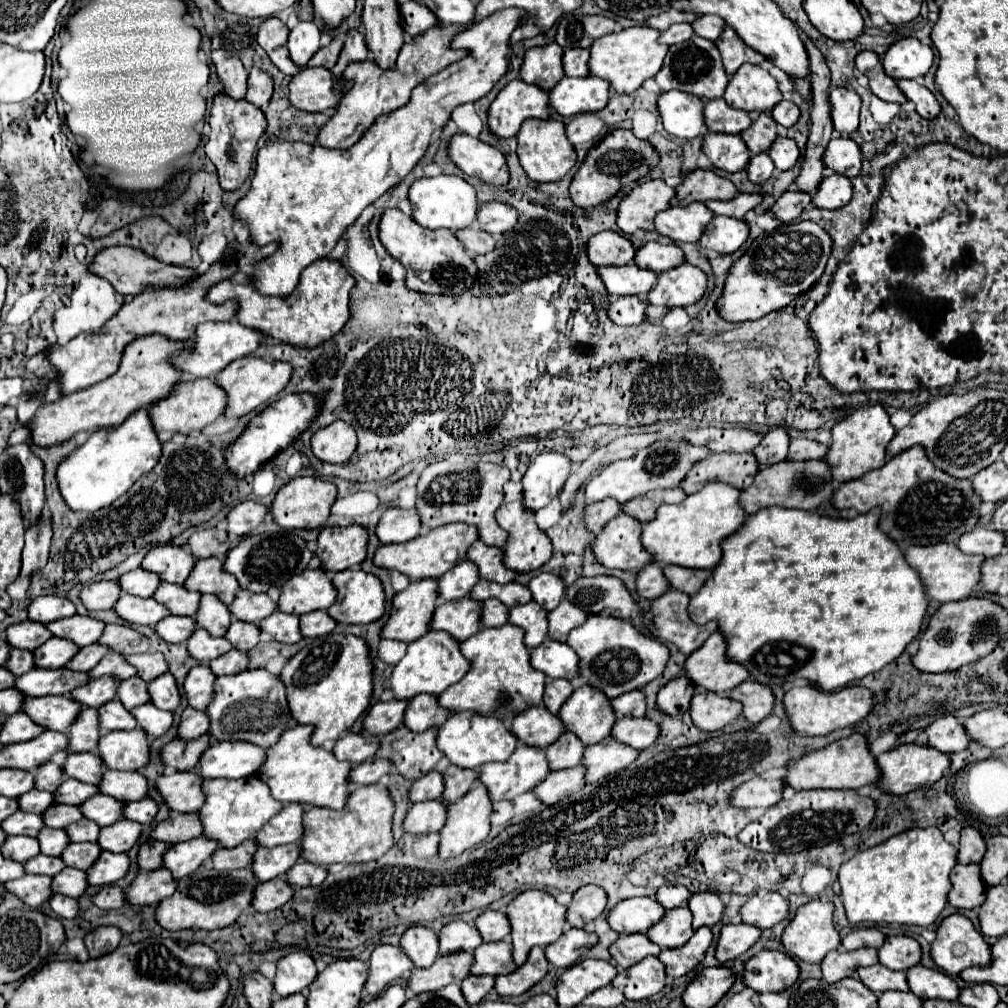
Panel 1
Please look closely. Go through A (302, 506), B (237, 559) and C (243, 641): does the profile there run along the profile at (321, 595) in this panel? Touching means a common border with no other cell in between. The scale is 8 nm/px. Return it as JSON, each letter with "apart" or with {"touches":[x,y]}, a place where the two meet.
{"A":"apart","B":{"touches":[292,576]},"C":"apart"}

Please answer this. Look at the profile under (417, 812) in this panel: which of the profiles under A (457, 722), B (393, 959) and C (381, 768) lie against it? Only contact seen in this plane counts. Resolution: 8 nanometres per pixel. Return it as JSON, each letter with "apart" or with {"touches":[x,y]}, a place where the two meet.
{"A":"apart","B":"apart","C":"apart"}

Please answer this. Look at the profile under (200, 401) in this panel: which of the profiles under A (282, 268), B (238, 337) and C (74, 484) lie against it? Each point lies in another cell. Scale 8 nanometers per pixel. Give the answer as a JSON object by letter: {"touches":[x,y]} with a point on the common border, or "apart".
{"A":"apart","B":{"touches":[195,378]},"C":{"touches":[153,425]}}

